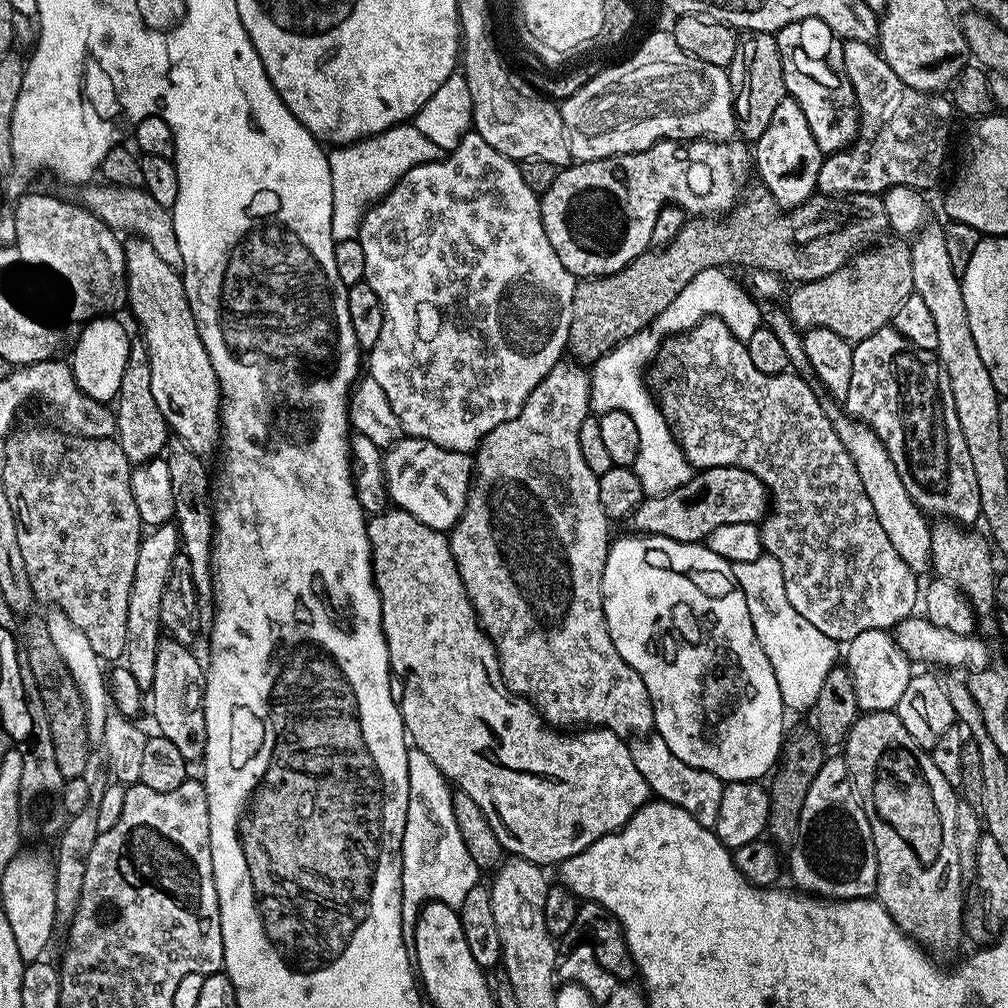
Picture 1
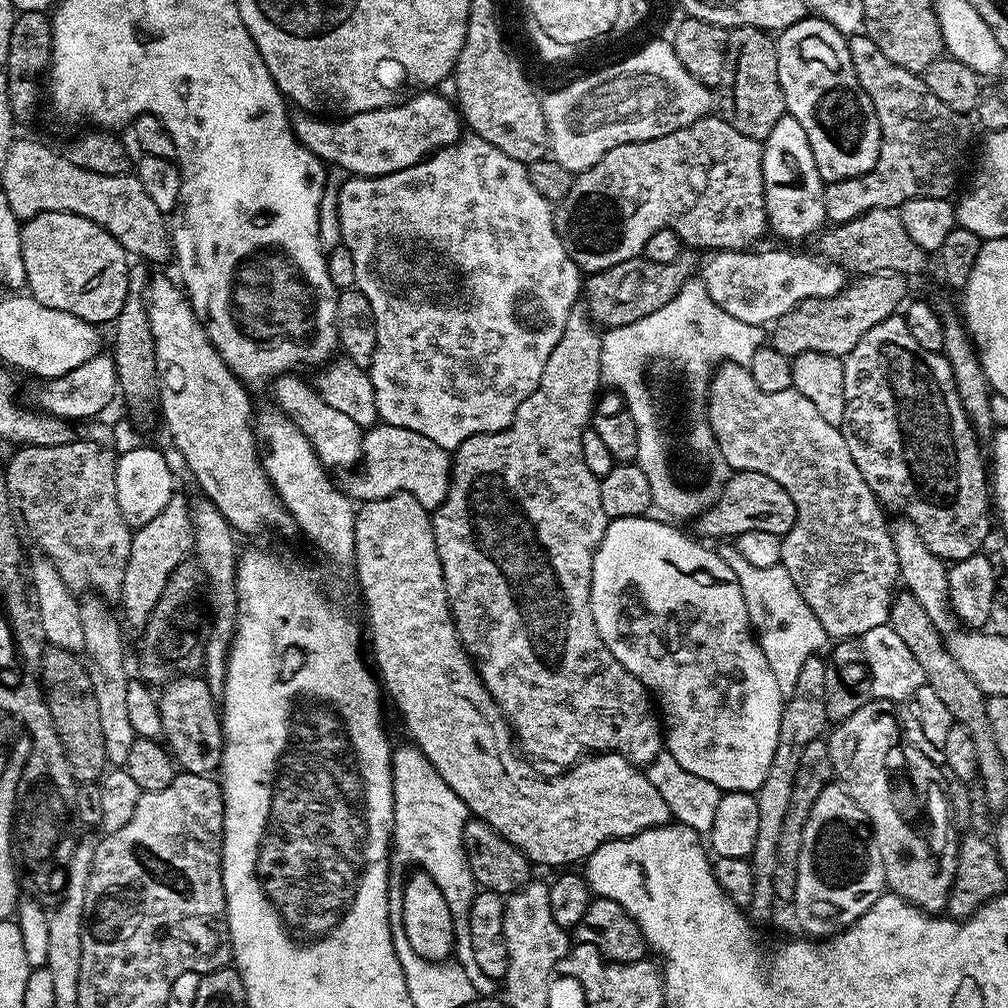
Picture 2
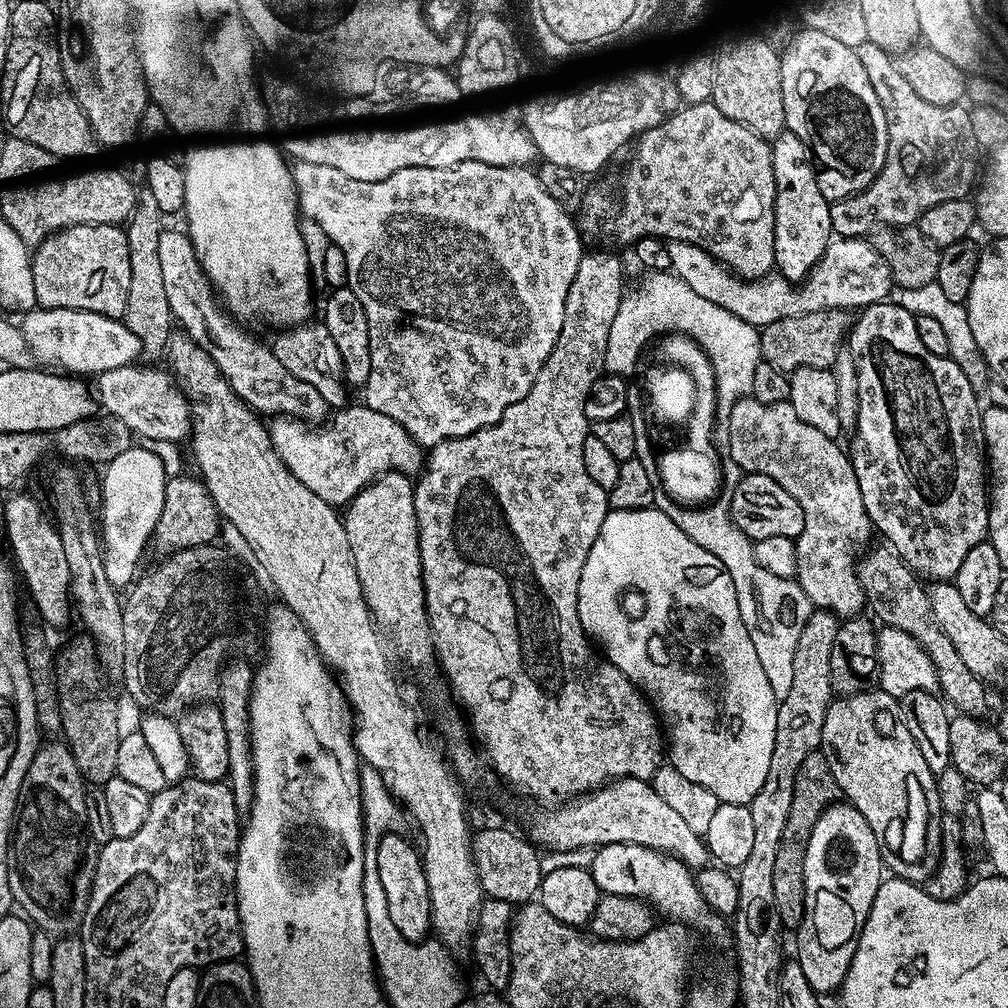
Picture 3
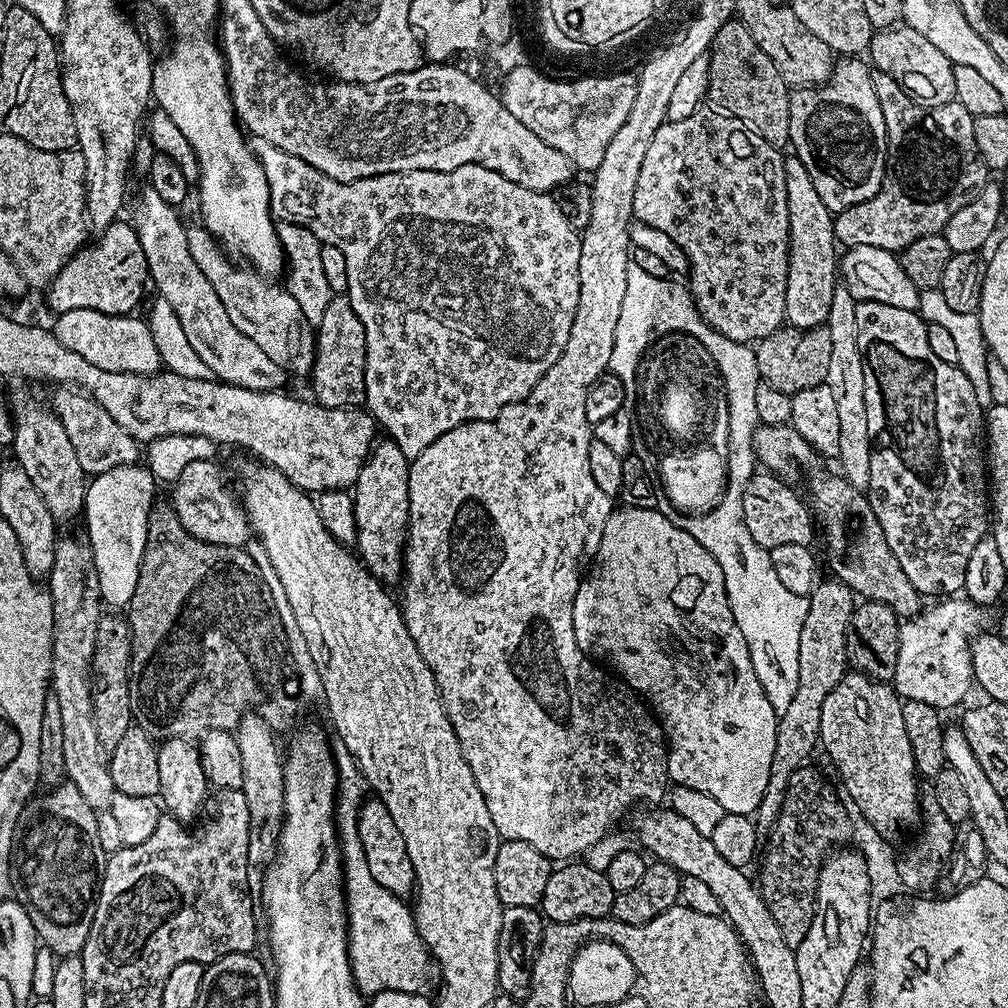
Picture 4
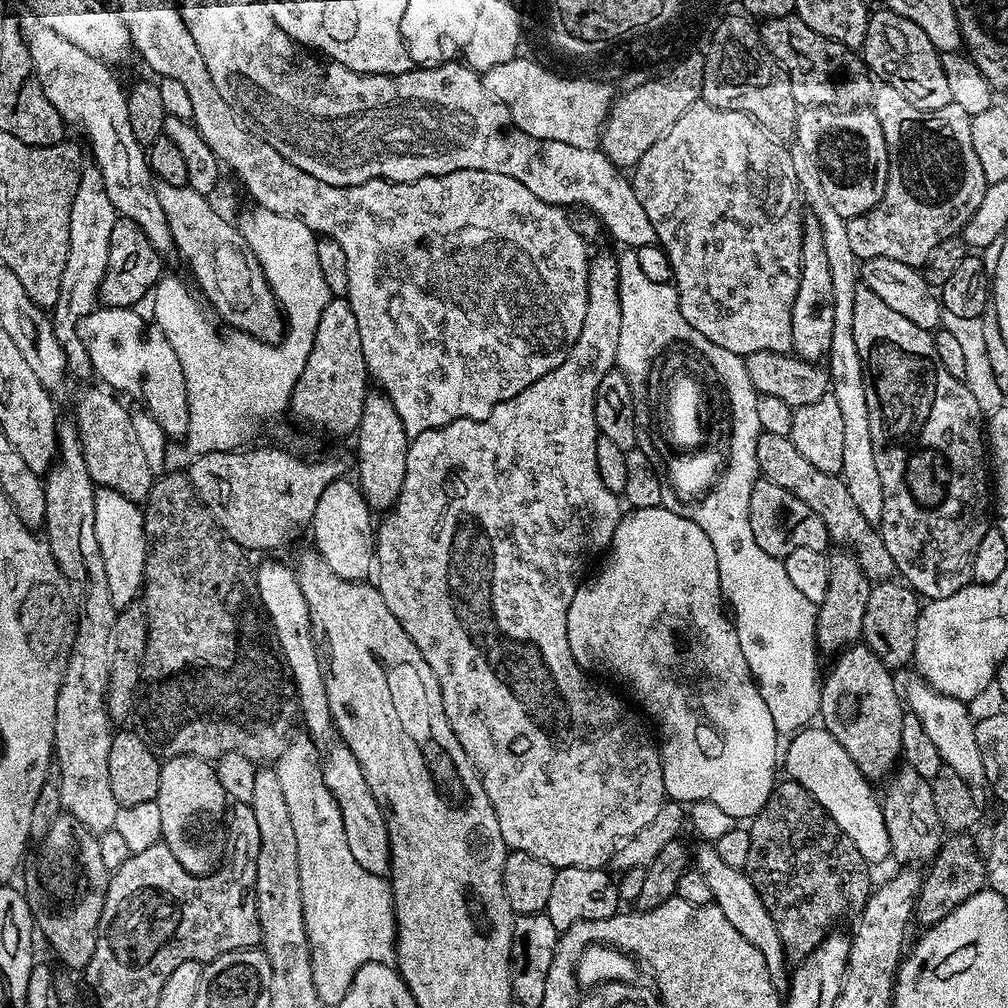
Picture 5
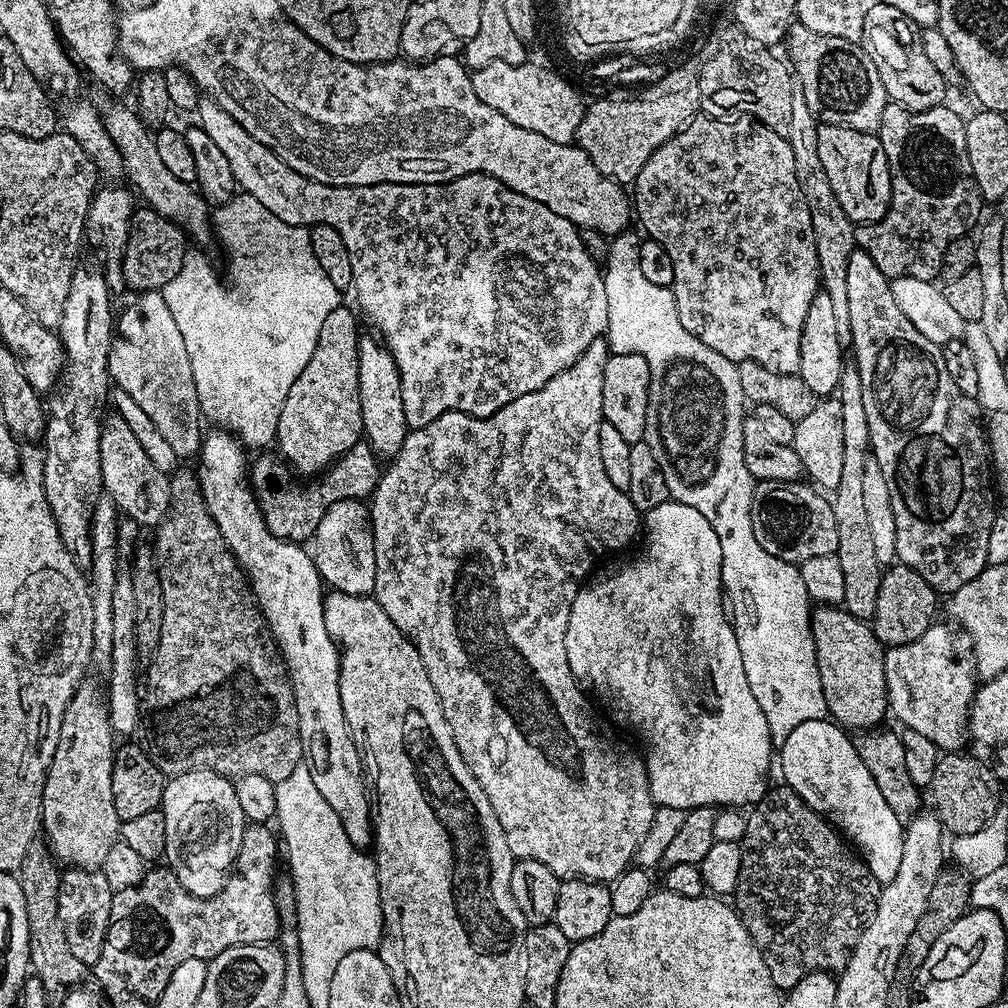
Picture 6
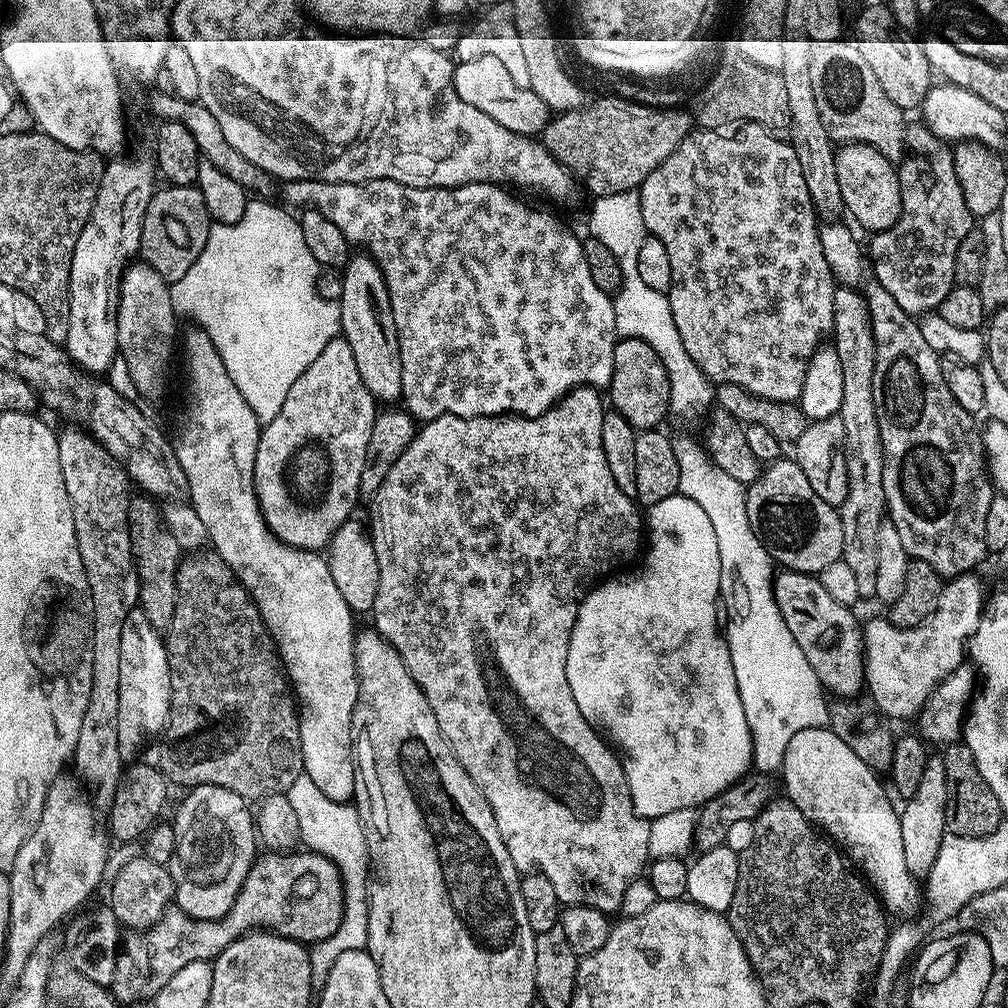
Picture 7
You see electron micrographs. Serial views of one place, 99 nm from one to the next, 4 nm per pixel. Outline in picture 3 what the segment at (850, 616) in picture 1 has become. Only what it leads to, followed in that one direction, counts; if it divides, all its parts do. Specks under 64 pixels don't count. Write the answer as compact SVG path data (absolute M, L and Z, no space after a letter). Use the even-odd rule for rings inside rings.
M741 398L726 419L730 454L741 473L757 472L774 478L774 482L778 482L786 494L794 494L798 506L802 506L804 529L800 536L795 537L798 566L794 579L802 586L806 598L810 598L817 609L833 612L838 618L861 615L866 601L856 570L858 557L869 547L868 539L874 536L874 529L862 502L862 490L858 490L857 475L849 453L845 449L843 452L833 437L822 434L822 430L814 430L814 426L802 419L794 406L787 402L763 404L751 398Z

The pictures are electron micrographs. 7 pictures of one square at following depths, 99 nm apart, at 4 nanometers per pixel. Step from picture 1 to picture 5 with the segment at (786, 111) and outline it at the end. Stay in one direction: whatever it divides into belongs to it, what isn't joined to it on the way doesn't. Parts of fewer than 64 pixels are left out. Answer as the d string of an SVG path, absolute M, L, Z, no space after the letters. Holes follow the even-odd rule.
M808 214L804 218L802 274L792 315L792 352L804 360L823 361L830 350L830 334L834 334L834 285L822 243L822 226L818 226L818 218Z

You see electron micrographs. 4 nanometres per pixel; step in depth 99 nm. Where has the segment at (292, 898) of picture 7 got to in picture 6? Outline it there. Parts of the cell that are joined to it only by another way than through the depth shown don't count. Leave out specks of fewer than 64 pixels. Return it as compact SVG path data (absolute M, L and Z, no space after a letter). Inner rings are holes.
M249 823L245 827L232 874L220 892L214 894L209 900L190 894L176 881L176 875L170 870L163 870L164 872L148 870L135 888L127 888L112 896L116 901L116 916L124 916L124 920L152 920L152 928L148 928L148 944L188 944L188 948L184 948L184 952L188 952L188 958L202 958L207 961L222 954L222 950L230 946L267 944L275 941L281 929L274 891L274 881L277 879L275 876L278 840L273 829L272 832L270 829L268 824Z

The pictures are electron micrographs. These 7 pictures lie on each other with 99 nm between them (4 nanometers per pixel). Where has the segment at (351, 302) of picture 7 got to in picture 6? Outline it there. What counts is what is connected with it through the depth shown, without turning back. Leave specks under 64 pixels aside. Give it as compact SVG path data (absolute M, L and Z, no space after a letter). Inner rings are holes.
M361 335L358 346L358 402L362 410L363 439L375 450L377 457L391 458L402 450L402 442L410 429L402 406L402 384L394 358L388 347L372 336Z

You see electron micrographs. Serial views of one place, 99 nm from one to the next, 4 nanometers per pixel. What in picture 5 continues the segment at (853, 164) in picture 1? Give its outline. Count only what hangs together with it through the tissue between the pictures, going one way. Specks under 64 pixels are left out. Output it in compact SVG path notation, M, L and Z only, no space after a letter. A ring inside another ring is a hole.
M883 82L873 87L870 107L882 126L882 138L886 138L886 190L879 202L866 210L866 214L858 214L848 220L848 240L854 254L862 262L870 258L894 258L894 262L902 262L920 270L930 254L934 254L934 246L938 246L938 242L946 242L946 238L961 235L987 192L989 184L986 182L986 174L982 174L982 166L970 142L972 117L962 110L962 106L954 103L929 112L918 110L918 106L906 102L906 98L902 98L894 86Z

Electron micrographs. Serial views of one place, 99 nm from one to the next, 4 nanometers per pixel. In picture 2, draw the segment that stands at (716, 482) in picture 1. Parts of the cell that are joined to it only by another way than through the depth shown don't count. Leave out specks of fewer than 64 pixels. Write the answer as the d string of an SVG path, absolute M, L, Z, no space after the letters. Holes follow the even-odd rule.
M733 471L719 492L720 497L696 520L697 537L735 538L744 534L746 530L766 530L783 538L794 526L796 507L790 494L786 494L786 490L766 474Z

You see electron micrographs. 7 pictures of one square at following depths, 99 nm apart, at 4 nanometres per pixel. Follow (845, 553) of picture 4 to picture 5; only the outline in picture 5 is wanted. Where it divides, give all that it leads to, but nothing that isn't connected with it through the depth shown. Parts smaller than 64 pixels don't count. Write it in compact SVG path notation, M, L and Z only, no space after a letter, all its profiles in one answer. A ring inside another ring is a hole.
M761 431L756 467L763 479L774 482L774 486L782 486L782 490L790 490L794 498L802 498L802 502L806 502L806 506L810 506L810 510L822 518L829 541L841 549L851 550L869 580L879 582L893 579L897 575L896 563L894 558L890 558L890 550L886 550L877 525L866 522L862 510L858 510L854 498L850 498L850 490L844 485L843 479L839 475L818 470L818 466L812 465L799 452L792 439L782 434Z

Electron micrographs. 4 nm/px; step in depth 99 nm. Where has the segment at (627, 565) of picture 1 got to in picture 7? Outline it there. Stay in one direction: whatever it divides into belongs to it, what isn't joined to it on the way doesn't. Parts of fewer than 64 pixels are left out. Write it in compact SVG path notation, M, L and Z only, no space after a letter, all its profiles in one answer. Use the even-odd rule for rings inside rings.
M679 494L662 498L662 502L651 505L646 512L646 551L643 556L644 565L637 572L632 572L629 576L616 574L611 578L601 579L588 589L584 601L578 606L578 618L574 622L570 646L566 650L566 682L570 682L570 694L574 694L578 710L582 710L582 718L586 718L586 722L590 722L593 728L603 733L622 757L626 782L630 786L630 798L634 802L636 813L651 822L666 814L674 814L674 810L699 809L701 804L722 794L722 790L739 783L749 775L753 762L752 735L750 726L746 726L746 710L742 710L742 698L738 698L734 662L730 658L728 642L722 635L721 625L720 628L716 625L716 608L718 612L718 601L721 599L718 537L715 536L714 525L710 523L710 518L706 518L702 506Z

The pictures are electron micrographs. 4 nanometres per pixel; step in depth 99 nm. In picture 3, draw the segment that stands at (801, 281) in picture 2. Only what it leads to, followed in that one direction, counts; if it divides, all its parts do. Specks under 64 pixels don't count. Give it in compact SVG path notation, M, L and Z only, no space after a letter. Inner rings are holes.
M858 236L834 238L826 246L822 258L812 267L812 273L797 287L779 274L769 274L761 280L742 280L734 272L728 271L706 252L690 242L674 240L668 244L670 271L677 276L694 294L730 310L747 324L763 326L778 322L782 318L794 318L811 312L826 312L830 308L863 310L872 304L882 304L894 292L894 281L890 266L876 249L875 243Z

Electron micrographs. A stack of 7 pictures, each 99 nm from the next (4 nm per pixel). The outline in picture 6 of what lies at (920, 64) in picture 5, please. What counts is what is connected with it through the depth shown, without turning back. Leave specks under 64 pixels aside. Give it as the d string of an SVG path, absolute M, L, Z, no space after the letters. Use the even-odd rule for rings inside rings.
M882 2L869 3L866 9L859 45L864 48L870 62L874 62L889 101L912 112L941 107L945 103L944 79L926 58L926 50L922 50L922 42L912 21L904 17L902 10L894 10L894 6Z

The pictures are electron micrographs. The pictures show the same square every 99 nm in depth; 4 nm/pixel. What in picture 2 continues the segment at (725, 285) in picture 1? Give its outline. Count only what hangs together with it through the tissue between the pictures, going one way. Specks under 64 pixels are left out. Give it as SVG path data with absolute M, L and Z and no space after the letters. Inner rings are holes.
M699 278L688 280L682 286L682 290L678 290L678 294L674 298L670 298L670 302L666 302L666 306L654 310L654 314L646 314L646 318L638 318L636 322L630 322L626 326L607 329L601 335L600 379L605 385L609 384L610 387L617 388L624 395L625 402L628 403L625 404L626 410L634 418L634 426L638 426L638 454L635 463L642 466L647 480L650 481L650 494L652 495L653 505L657 509L661 508L664 512L674 511L676 508L676 492L682 491L683 488L698 490L698 482L700 482L700 490L704 490L704 482L700 480L698 472L694 468L686 466L686 458L680 458L676 452L672 452L672 436L674 434L686 434L688 426L694 426L692 427L692 446L710 460L712 476L716 478L716 485L723 485L724 481L728 479L730 469L728 463L722 458L722 450L716 444L712 428L707 419L700 418L706 412L708 386L712 383L714 366L719 366L725 362L747 366L754 358L754 350L765 347L765 344L765 329L758 324L738 322L738 318L726 314L726 310L722 310L722 306L718 306L709 298L704 281ZM662 354L680 362L678 366L686 368L686 372L688 372L686 378L690 382L690 386L688 386L690 388L688 390L690 418L686 418L686 410L682 406L660 406L656 402L650 402L650 398L648 398L650 384L648 384L648 378L646 378L646 372L644 372L644 362L650 356L662 356Z

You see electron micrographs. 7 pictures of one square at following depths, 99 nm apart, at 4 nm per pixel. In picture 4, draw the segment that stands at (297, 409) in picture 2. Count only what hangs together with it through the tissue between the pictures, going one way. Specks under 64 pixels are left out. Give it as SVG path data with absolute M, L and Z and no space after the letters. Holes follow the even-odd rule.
M145 187L143 191L136 204L134 227L146 254L150 284L160 291L157 292L159 299L170 302L174 314L178 314L178 322L182 322L182 331L186 333L190 346L194 346L194 354L198 354L198 358L206 362L209 373L223 383L255 392L283 389L284 368L270 359L251 338L246 338L234 322L230 322L218 294L214 294L214 286L206 282L206 274L202 274L198 262L194 262L190 255L190 242L186 242L188 230L185 221L180 221L176 213L179 211L162 202L154 189Z

